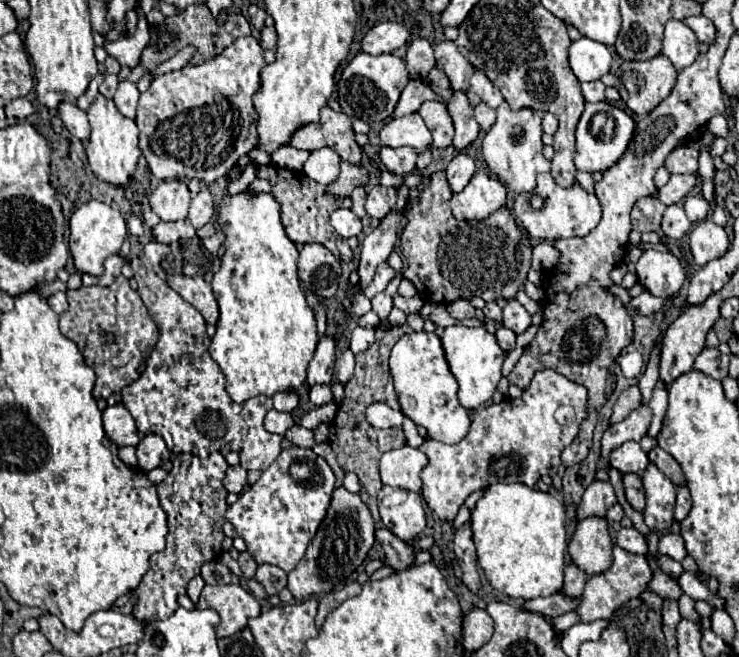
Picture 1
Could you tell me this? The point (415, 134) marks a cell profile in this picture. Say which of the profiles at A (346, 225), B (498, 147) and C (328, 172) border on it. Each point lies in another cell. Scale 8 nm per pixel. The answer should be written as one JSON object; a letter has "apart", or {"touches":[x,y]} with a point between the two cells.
{"A":"apart","B":"apart","C":"apart"}

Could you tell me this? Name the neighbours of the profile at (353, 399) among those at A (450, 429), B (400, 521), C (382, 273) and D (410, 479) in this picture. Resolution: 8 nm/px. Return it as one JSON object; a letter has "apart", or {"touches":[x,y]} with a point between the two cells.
{"A":{"touches":[389,368]},"B":{"touches":[377,505]},"C":"apart","D":{"touches":[378,469]}}

